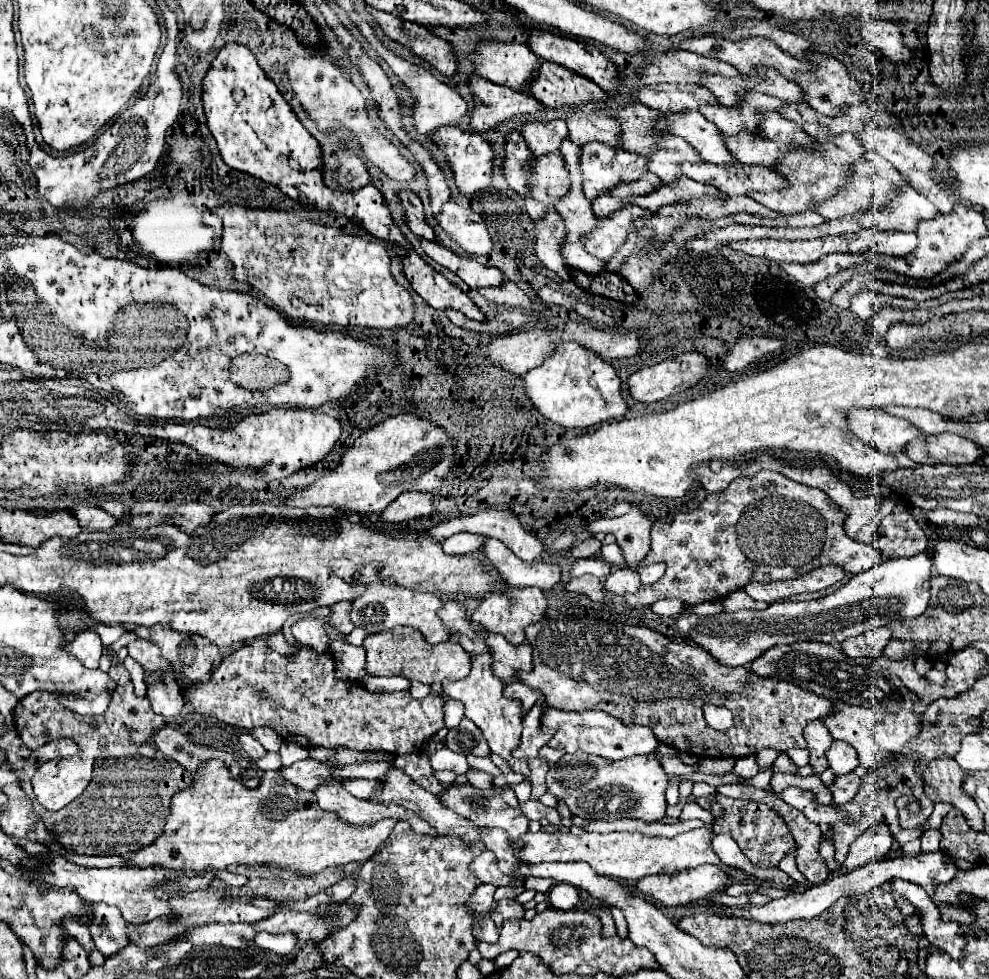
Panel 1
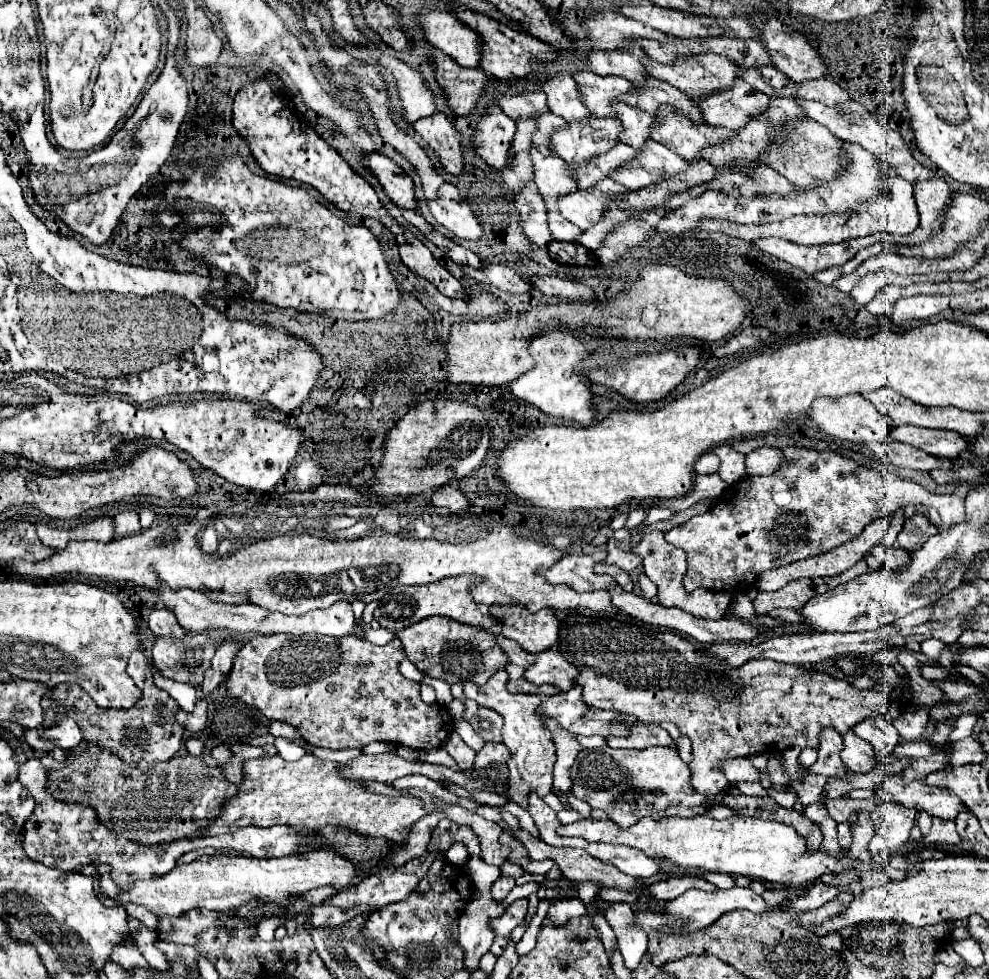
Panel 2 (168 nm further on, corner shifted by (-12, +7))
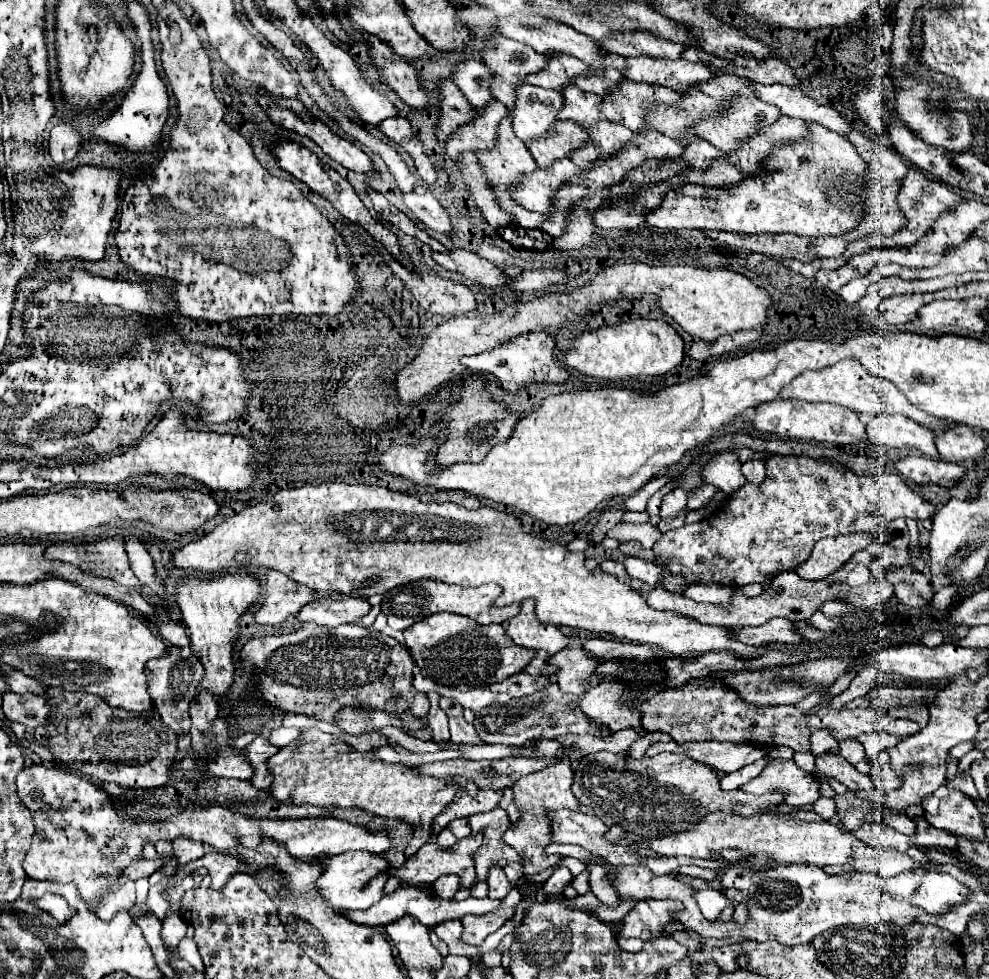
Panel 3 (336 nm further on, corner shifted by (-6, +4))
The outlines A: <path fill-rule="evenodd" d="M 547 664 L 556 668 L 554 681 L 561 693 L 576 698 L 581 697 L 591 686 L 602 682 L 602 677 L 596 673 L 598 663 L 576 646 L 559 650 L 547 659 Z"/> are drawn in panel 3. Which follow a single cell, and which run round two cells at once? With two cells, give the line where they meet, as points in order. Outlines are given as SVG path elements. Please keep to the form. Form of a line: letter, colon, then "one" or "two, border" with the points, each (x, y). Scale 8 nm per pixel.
A: one

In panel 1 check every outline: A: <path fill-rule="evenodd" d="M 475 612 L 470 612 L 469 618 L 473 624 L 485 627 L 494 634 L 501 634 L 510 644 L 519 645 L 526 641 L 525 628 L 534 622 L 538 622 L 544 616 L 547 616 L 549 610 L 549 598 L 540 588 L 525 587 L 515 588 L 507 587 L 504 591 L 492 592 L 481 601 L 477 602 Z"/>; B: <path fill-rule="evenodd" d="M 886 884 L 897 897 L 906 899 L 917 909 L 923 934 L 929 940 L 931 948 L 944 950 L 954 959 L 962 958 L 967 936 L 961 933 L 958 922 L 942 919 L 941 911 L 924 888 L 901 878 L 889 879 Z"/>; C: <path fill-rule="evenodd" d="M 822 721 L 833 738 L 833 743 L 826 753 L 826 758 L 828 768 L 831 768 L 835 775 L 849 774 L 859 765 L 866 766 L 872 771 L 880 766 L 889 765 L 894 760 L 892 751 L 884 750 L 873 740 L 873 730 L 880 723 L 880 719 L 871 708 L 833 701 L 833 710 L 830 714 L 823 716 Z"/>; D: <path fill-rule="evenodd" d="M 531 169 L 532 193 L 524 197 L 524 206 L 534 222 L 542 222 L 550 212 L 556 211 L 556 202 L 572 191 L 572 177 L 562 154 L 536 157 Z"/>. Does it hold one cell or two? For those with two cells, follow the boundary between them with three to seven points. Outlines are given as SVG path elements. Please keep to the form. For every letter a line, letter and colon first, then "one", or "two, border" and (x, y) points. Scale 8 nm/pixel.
A: one
B: one
C: two, border (833, 739), (847, 742), (856, 751), (860, 764)
D: one

